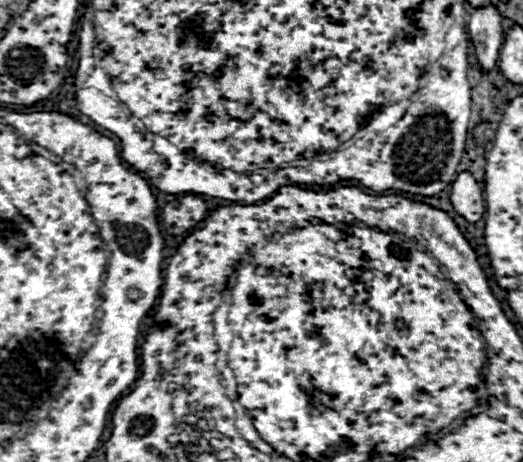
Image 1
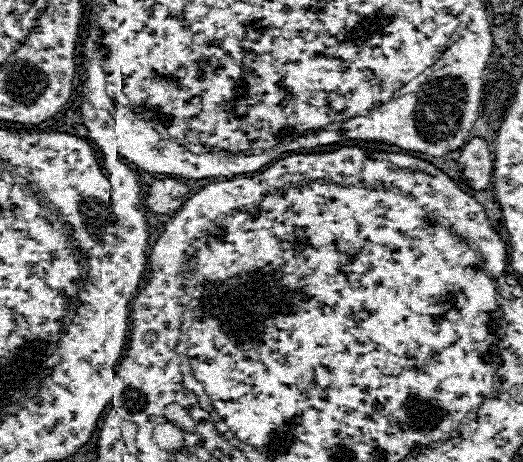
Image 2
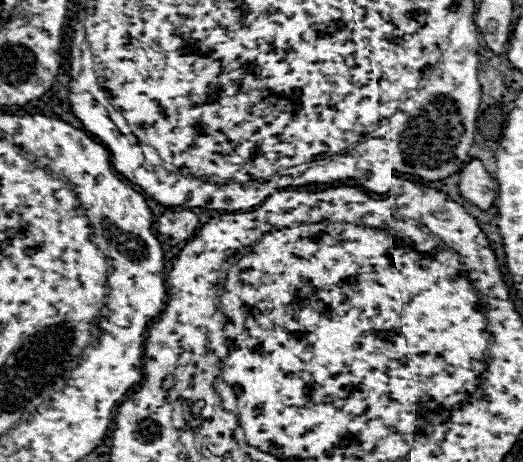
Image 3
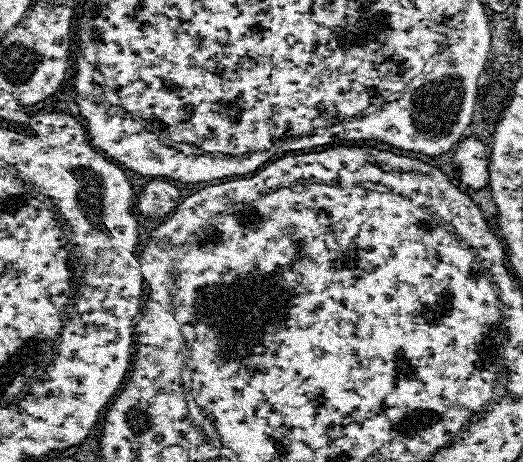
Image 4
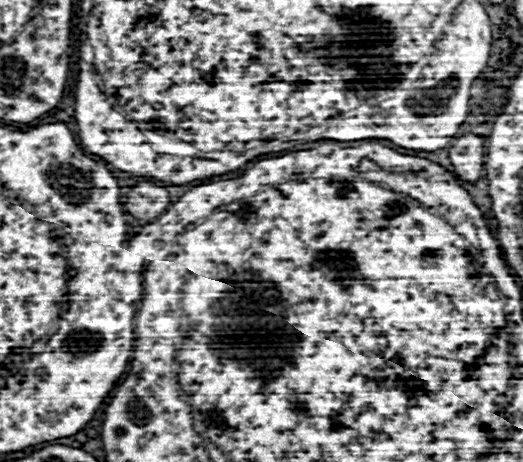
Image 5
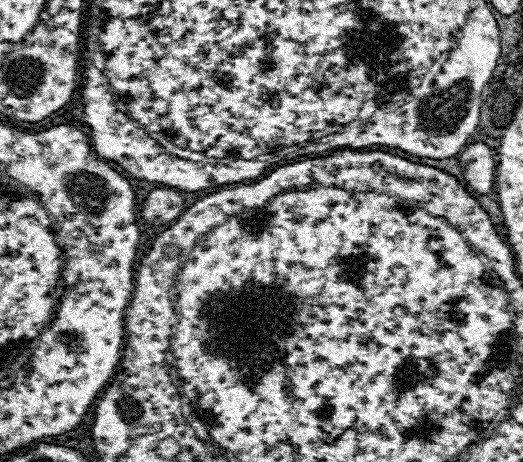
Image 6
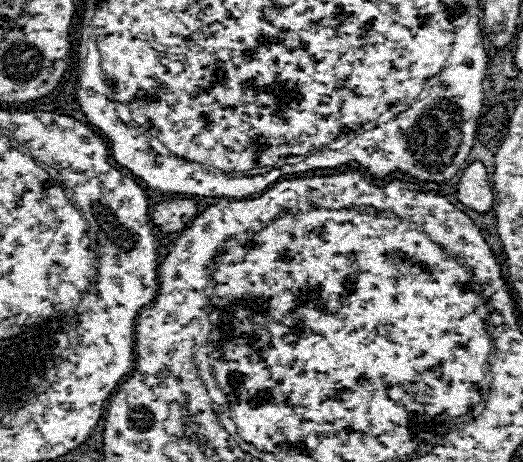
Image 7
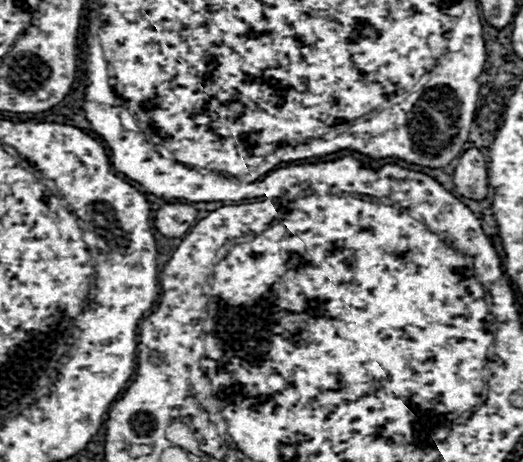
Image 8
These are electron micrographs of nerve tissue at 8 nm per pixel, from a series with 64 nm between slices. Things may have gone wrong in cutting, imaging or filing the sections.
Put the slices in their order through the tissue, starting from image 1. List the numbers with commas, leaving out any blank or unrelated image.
1, 3, 7, 8, 2, 4, 6, 5

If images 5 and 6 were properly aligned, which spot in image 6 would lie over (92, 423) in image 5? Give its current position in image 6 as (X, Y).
(80, 418)

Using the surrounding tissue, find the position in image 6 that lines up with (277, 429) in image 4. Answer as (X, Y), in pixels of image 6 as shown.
(283, 438)

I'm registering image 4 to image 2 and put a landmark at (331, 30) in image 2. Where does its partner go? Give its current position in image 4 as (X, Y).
(326, 35)

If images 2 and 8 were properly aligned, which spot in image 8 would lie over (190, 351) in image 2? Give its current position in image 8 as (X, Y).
(196, 373)

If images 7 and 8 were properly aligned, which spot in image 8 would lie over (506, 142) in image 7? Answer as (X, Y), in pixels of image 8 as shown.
(501, 134)

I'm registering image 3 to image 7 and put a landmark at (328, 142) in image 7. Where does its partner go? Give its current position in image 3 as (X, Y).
(326, 152)

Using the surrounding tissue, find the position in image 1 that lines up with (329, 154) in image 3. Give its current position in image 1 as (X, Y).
(331, 147)

